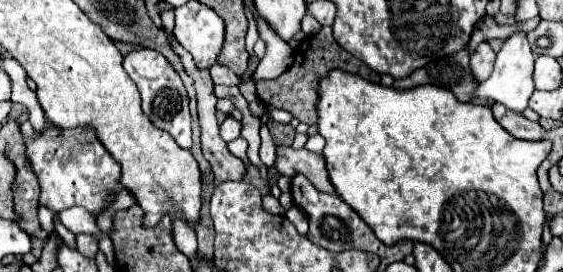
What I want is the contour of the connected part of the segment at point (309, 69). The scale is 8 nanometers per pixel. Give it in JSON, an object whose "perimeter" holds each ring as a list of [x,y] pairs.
{"perimeter":[[[323,28],[319,34],[315,34],[313,38],[309,38],[309,46],[305,46],[305,50],[301,50],[301,54],[297,54],[293,66],[281,74],[279,78],[275,80],[269,80],[265,82],[265,86],[259,86],[257,90],[257,96],[263,104],[267,106],[273,106],[273,108],[281,108],[281,110],[287,110],[293,114],[293,118],[297,118],[299,122],[305,122],[305,124],[317,124],[319,116],[317,116],[317,100],[319,100],[319,84],[317,84],[317,78],[323,78],[323,76],[317,76],[317,74],[329,74],[331,70],[343,70],[343,72],[351,72],[351,74],[367,74],[367,68],[357,60],[353,58],[347,50],[341,50],[341,46],[335,42],[333,34],[331,34],[331,28]]]}

